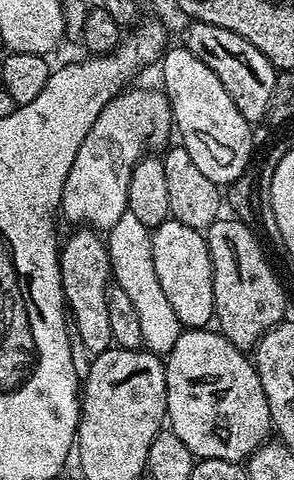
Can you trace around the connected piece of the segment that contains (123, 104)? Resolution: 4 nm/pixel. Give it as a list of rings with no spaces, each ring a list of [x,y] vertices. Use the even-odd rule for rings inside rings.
[[[127,88],[116,95],[96,116],[96,124],[92,124],[88,136],[84,136],[84,144],[80,144],[76,160],[72,160],[68,180],[64,180],[60,207],[63,219],[66,217],[70,222],[78,222],[74,224],[99,232],[110,230],[112,224],[128,212],[126,205],[132,168],[147,151],[161,151],[171,141],[174,114],[165,93],[161,89],[133,89]]]

